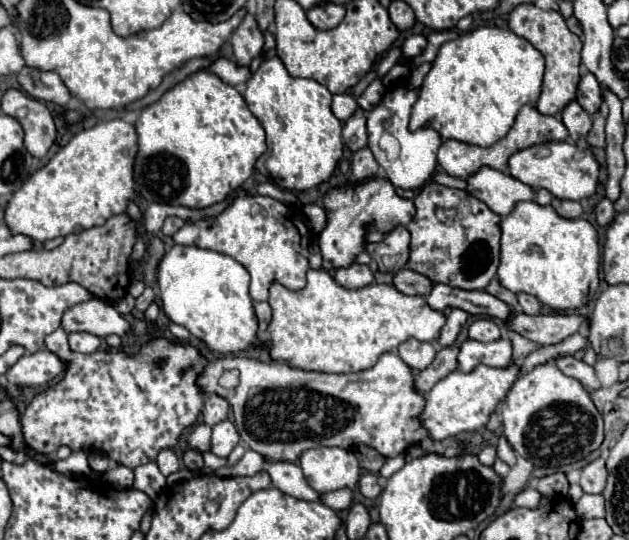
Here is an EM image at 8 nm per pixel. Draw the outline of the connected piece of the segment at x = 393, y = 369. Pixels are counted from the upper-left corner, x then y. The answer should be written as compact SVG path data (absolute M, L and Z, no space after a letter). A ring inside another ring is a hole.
M384 353L378 363L366 371L348 373L348 375L330 375L320 371L304 371L288 363L262 363L248 357L220 357L206 363L202 373L196 377L196 385L204 395L216 393L224 397L234 413L236 431L246 447L260 453L270 461L298 461L300 455L312 447L342 447L354 451L358 445L370 445L380 451L384 457L396 457L404 453L406 447L420 443L426 433L418 429L414 413L422 409L422 395L410 393L410 369L402 365L402 359L392 353ZM226 371L238 371L238 385L234 389L224 389L218 385L218 379Z

